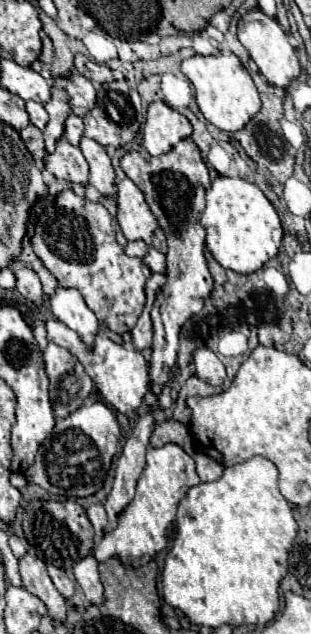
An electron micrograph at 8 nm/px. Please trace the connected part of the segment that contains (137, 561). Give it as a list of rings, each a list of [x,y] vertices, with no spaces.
[[[165,443],[163,447],[151,447],[147,451],[147,467],[141,473],[133,501],[119,515],[117,529],[105,533],[103,539],[95,543],[93,557],[101,563],[111,559],[111,555],[119,555],[127,567],[147,565],[161,549],[167,547],[167,541],[173,533],[173,521],[177,511],[175,507],[185,497],[185,493],[199,483],[201,481],[195,473],[195,461],[183,451],[183,447],[175,443]]]

